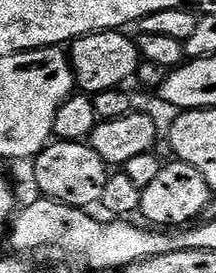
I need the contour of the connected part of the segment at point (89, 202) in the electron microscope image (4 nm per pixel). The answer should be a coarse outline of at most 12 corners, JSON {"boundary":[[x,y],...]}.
{"boundary":[[50,141],[32,159],[44,197],[96,207],[111,168],[88,141]]}

